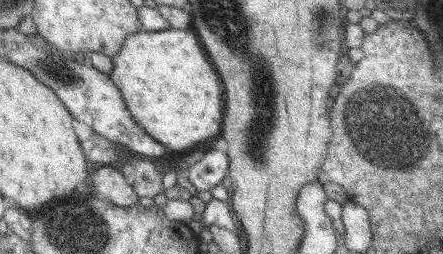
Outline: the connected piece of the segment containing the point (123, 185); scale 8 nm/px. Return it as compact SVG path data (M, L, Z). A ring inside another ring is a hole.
M114 165L93 166L89 175L91 187L88 188L88 193L91 195L105 197L121 208L129 208L139 203L140 196Z

